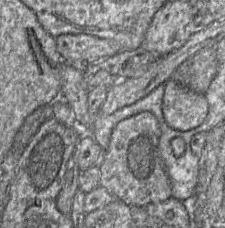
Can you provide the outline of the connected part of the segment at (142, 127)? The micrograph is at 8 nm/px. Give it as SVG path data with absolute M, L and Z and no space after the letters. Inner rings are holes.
M140 112L120 121L99 162L99 186L127 205L144 207L172 197L170 179L159 152L161 129L151 112Z

